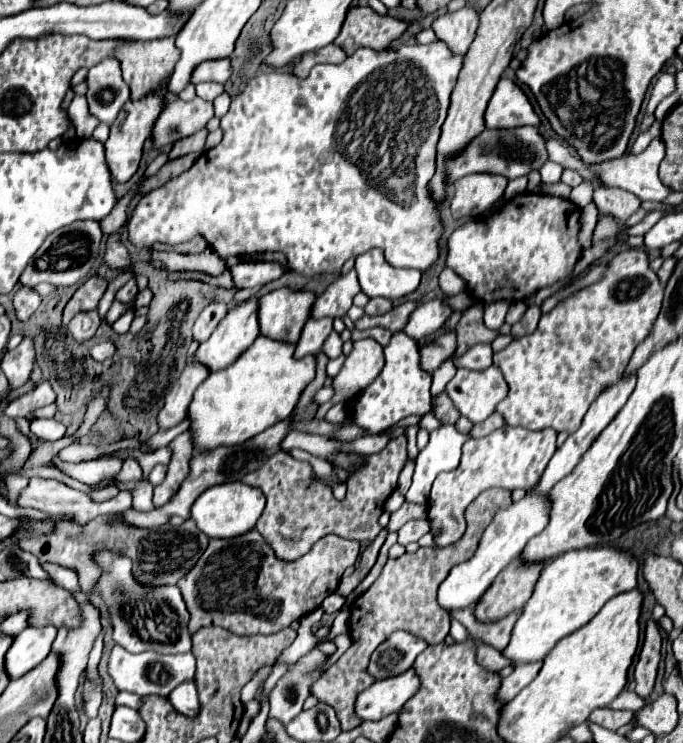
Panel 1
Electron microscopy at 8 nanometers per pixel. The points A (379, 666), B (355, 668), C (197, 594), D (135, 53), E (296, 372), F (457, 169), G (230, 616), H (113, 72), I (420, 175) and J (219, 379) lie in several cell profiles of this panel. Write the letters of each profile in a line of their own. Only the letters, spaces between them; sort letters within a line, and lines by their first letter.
A
B
C G
D
E J
F
H
I

